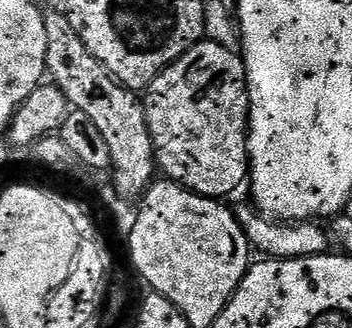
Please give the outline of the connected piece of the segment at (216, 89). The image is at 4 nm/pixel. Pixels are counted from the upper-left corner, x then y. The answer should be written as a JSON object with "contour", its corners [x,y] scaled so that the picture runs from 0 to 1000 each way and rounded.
{"contour":[[[568,125],[528,155],[497,192],[486,192],[443,241],[432,241],[412,268],[412,317],[418,329],[420,387],[429,396],[432,442],[440,448],[440,494],[449,518],[463,521],[489,558],[509,558],[517,570],[582,598],[588,607],[642,610],[679,567],[699,561],[713,515],[713,470],[705,460],[707,390],[713,372],[713,280],[702,262],[702,195],[679,155],[653,155],[628,137],[597,125]]]}

